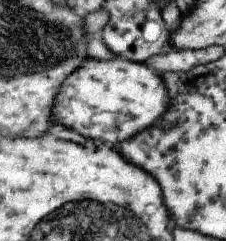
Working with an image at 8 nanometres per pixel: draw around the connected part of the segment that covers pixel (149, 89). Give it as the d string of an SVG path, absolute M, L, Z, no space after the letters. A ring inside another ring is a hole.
M86 58L58 88L52 119L58 125L78 131L90 139L104 139L108 143L118 143L130 137L130 133L140 133L150 127L169 106L169 95L164 79L157 72L148 69L145 63L131 62L122 58L99 60Z

